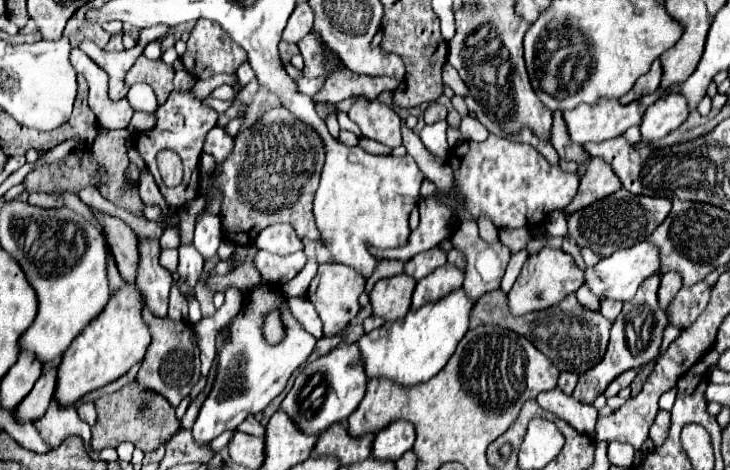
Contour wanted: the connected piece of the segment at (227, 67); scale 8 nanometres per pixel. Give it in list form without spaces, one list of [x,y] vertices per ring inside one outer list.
[[[198,20],[188,38],[188,50],[182,56],[184,68],[198,80],[214,74],[234,74],[246,62],[246,52],[212,20]]]

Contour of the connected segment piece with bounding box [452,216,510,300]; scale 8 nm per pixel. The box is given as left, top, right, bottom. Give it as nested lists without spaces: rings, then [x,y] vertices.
[[[464,216],[464,222],[460,224],[460,228],[454,232],[452,236],[452,244],[462,250],[466,254],[466,278],[464,278],[464,292],[472,298],[478,300],[480,296],[484,296],[486,292],[498,290],[500,288],[500,280],[504,276],[504,268],[508,266],[510,260],[510,250],[504,244],[486,244],[478,233],[478,226],[472,216]]]

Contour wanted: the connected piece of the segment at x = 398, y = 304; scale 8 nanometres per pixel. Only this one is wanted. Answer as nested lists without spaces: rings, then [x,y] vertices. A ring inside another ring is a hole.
[[[406,274],[378,280],[370,292],[370,304],[374,308],[374,314],[384,318],[386,322],[404,318],[410,308],[412,292],[414,280]]]

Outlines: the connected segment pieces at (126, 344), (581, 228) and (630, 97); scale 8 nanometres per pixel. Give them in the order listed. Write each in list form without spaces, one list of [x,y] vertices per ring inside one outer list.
[[[126,282],[120,290],[116,290],[102,310],[100,318],[94,318],[80,336],[74,338],[70,348],[66,350],[60,366],[58,366],[58,386],[54,398],[60,404],[76,404],[84,394],[106,386],[126,374],[136,362],[142,362],[146,348],[152,340],[148,326],[142,318],[144,298],[136,284]]]
[[[618,190],[610,194],[604,200],[598,200],[590,204],[588,208],[582,208],[574,214],[568,214],[568,236],[574,240],[580,248],[590,248],[600,256],[610,256],[612,252],[620,248],[630,248],[632,244],[638,244],[646,240],[668,216],[672,204],[668,198],[652,198],[652,196],[636,196],[628,190]]]
[[[656,60],[656,62],[652,64],[650,72],[644,74],[644,76],[640,76],[640,78],[636,80],[634,88],[620,98],[620,104],[630,104],[630,102],[638,100],[640,96],[646,96],[648,92],[654,92],[654,90],[660,86],[660,78],[662,78],[662,66],[660,66],[660,60]]]

